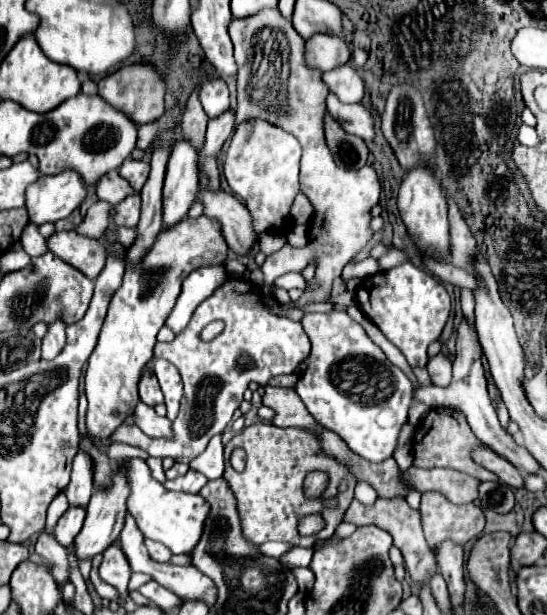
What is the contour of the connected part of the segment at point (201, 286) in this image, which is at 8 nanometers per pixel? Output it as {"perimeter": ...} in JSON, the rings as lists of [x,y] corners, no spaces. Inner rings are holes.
{"perimeter":[[[211,265],[211,267],[199,267],[195,269],[185,281],[181,295],[173,307],[173,313],[169,315],[169,321],[165,321],[167,327],[171,327],[175,333],[183,331],[183,327],[189,323],[193,311],[199,303],[203,303],[217,287],[225,283],[225,269],[223,265]]]}

